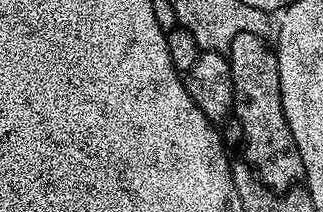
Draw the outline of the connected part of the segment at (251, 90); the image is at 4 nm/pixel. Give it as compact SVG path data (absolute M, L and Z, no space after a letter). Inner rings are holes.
M250 32L236 35L227 49L233 83L232 115L241 123L245 135L244 163L256 172L268 188L288 190L305 175L303 158L295 146L295 138L287 126L281 105L279 62L277 53L262 37Z

